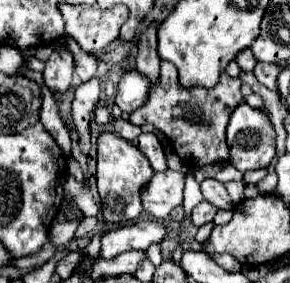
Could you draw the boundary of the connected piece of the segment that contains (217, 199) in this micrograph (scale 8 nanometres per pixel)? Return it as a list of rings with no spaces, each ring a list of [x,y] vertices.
[[[205,179],[201,183],[201,193],[215,207],[219,207],[219,209],[233,209],[233,201],[231,201],[225,185],[219,183],[217,179]]]

